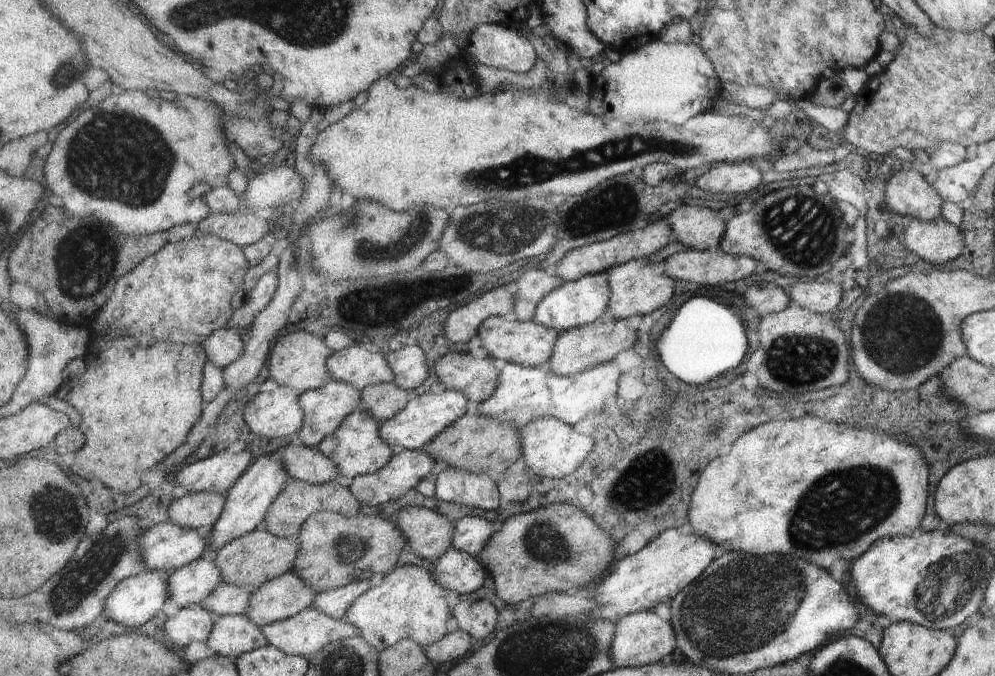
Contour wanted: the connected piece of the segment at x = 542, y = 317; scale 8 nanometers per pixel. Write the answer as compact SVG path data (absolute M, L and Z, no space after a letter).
M609 272L584 275L574 281L565 281L552 293L541 299L536 313L531 321L538 325L551 327L562 333L574 328L579 328L589 323L604 320L604 315L609 310L610 286L608 283Z

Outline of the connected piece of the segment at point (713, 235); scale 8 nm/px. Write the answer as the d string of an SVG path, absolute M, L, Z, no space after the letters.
M681 204L663 218L672 228L672 241L704 251L718 246L724 222L713 211L697 205Z

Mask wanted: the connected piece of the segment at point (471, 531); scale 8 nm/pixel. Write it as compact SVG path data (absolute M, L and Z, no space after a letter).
M466 516L454 522L452 547L474 556L481 552L491 535L500 527L483 517Z

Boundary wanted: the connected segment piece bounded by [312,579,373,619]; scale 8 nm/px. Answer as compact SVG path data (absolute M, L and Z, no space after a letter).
M371 580L353 581L344 587L318 593L312 607L334 619L345 619L349 607L371 589Z

